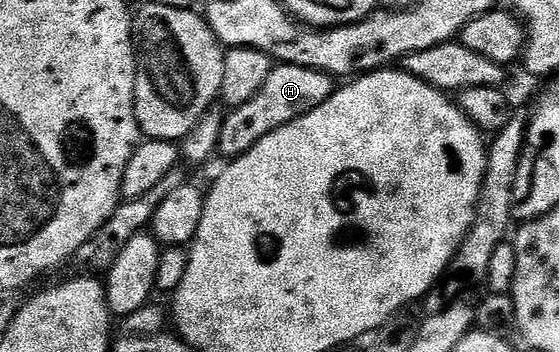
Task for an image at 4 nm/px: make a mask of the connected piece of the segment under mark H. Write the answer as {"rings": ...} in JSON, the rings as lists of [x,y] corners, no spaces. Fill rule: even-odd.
{"rings":[[[276,64],[271,70],[269,79],[265,79],[265,87],[261,87],[261,91],[257,91],[257,95],[253,95],[249,103],[241,103],[241,107],[231,109],[224,116],[218,152],[224,153],[227,159],[241,156],[245,151],[249,151],[249,147],[265,139],[269,131],[321,107],[325,99],[334,95],[336,88],[336,78],[330,73],[309,67]]]}

